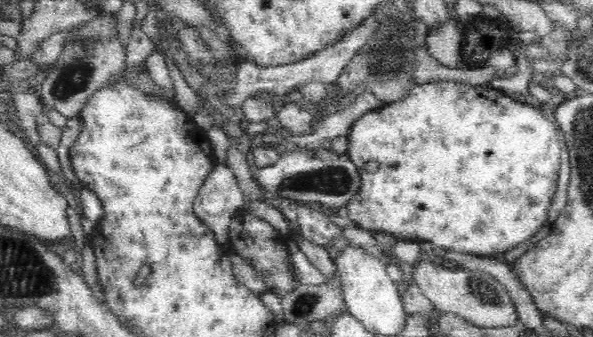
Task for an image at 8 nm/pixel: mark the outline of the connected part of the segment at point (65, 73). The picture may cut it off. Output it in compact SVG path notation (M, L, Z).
M115 37L104 43L85 43L81 47L77 46L77 43L69 43L56 62L55 68L48 72L49 75L43 82L42 99L50 108L71 119L81 115L82 108L93 95L105 88L117 86L123 80L126 53L119 39Z

